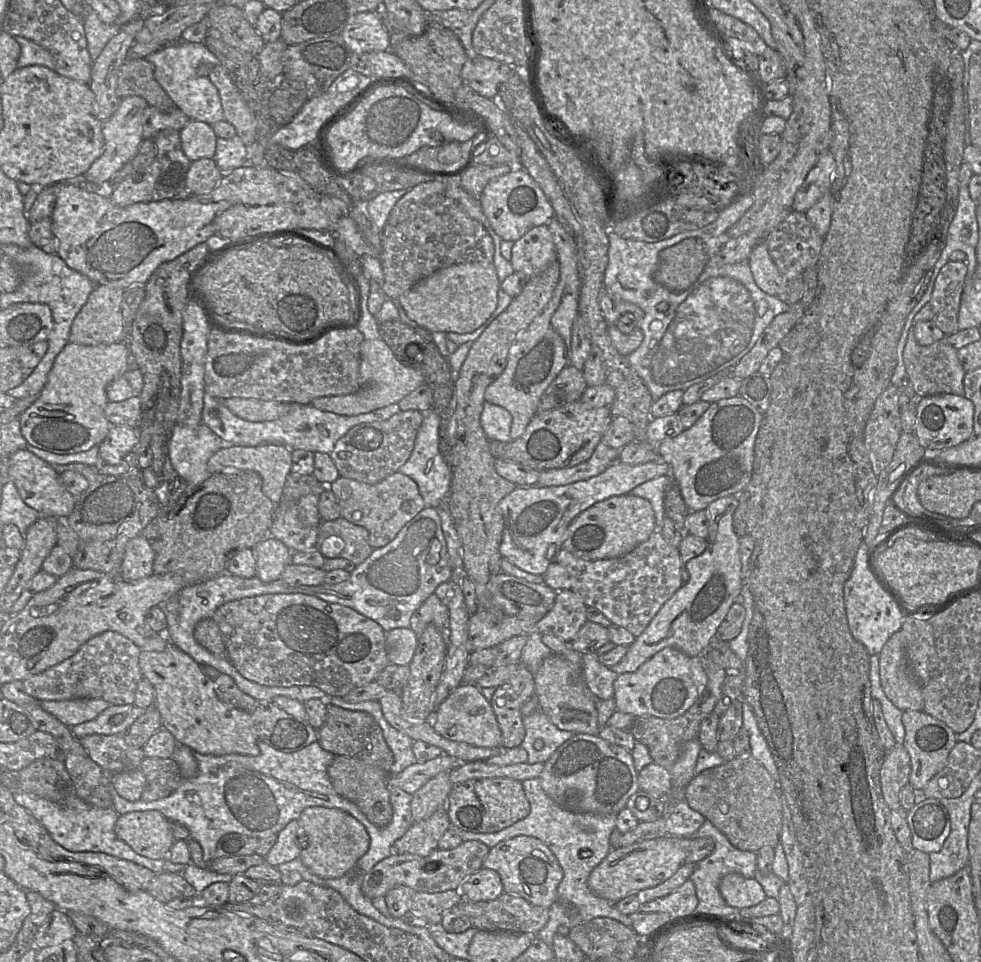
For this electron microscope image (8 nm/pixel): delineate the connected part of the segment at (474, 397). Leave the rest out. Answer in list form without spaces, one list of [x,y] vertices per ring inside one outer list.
[[[553,261],[542,273],[531,277],[522,292],[514,297],[510,305],[499,314],[480,337],[471,345],[468,356],[459,373],[453,374],[448,357],[442,356],[432,332],[414,328],[401,320],[379,324],[381,338],[388,344],[395,357],[404,365],[413,367],[425,377],[432,389],[434,410],[440,417],[440,450],[448,462],[452,480],[447,495],[447,506],[455,529],[463,546],[465,575],[472,582],[479,610],[493,615],[505,615],[495,607],[487,583],[501,572],[502,556],[500,544],[505,527],[504,517],[499,511],[500,501],[518,486],[501,477],[495,470],[495,457],[482,425],[486,388],[504,371],[509,350],[517,336],[551,300],[560,279],[560,264]]]

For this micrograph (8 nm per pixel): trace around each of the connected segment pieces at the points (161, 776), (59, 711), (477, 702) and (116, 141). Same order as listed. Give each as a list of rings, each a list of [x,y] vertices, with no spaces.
[[[145,758],[139,769],[146,778],[140,799],[146,802],[171,795],[182,781],[179,767],[173,758]]]
[[[86,698],[71,700],[42,700],[40,707],[67,726],[73,726],[93,720],[110,703],[103,699]]]
[[[460,684],[432,712],[431,722],[435,731],[448,740],[481,748],[501,747],[501,731],[491,703],[475,684]]]
[[[127,96],[121,99],[117,110],[103,122],[104,151],[84,174],[83,178],[86,181],[97,187],[109,186],[111,177],[137,154],[143,140],[141,116],[148,106],[147,101],[140,96]]]

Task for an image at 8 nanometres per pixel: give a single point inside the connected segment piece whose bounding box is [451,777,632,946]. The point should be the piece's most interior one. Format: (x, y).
(565, 833)

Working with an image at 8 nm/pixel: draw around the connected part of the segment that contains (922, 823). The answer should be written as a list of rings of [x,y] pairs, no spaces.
[[[927,798],[907,813],[915,850],[926,853],[942,849],[952,830],[951,815],[940,800]]]

